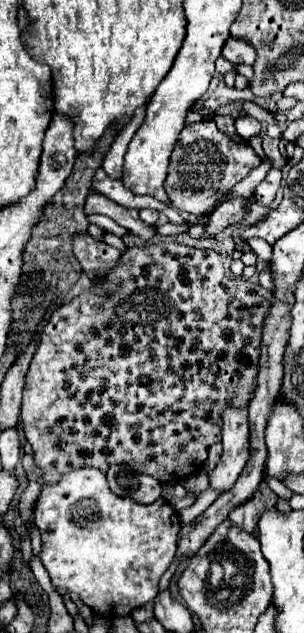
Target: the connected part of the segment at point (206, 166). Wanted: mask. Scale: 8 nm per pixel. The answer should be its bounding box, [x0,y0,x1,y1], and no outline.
[164,118,260,214]

